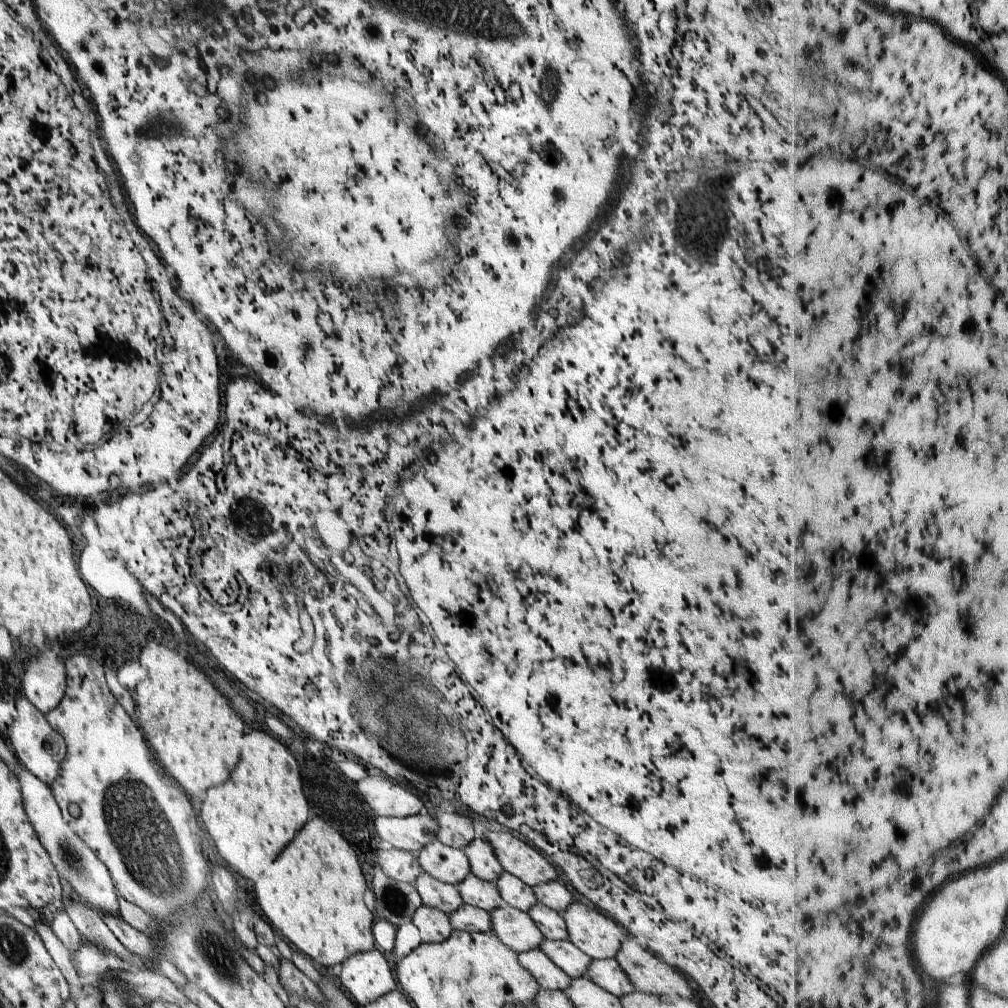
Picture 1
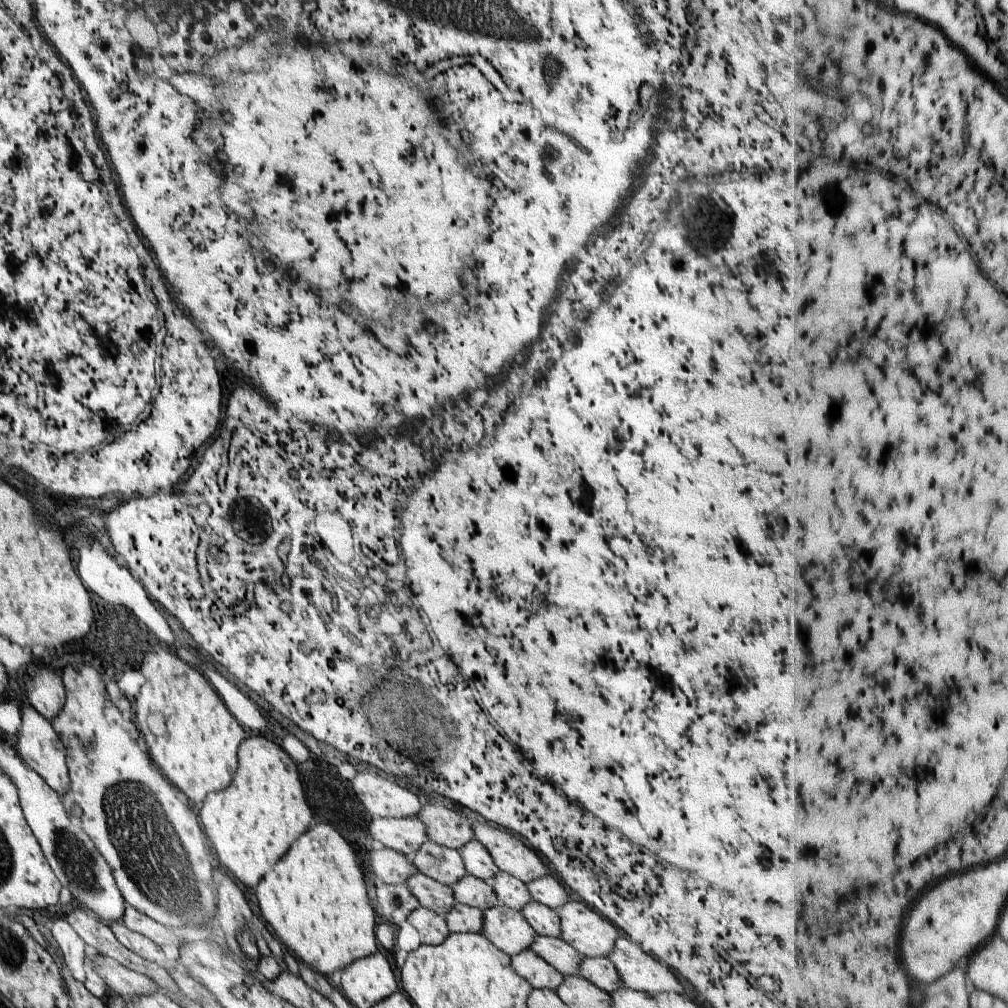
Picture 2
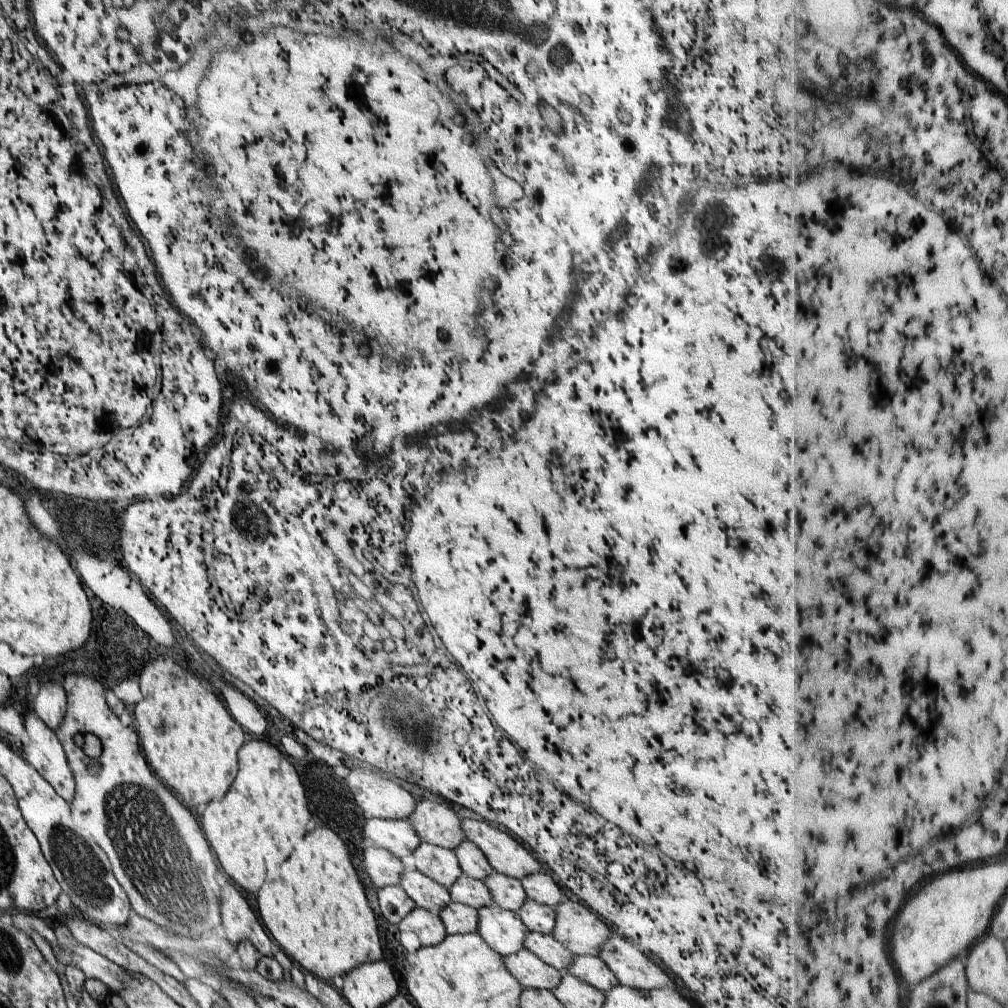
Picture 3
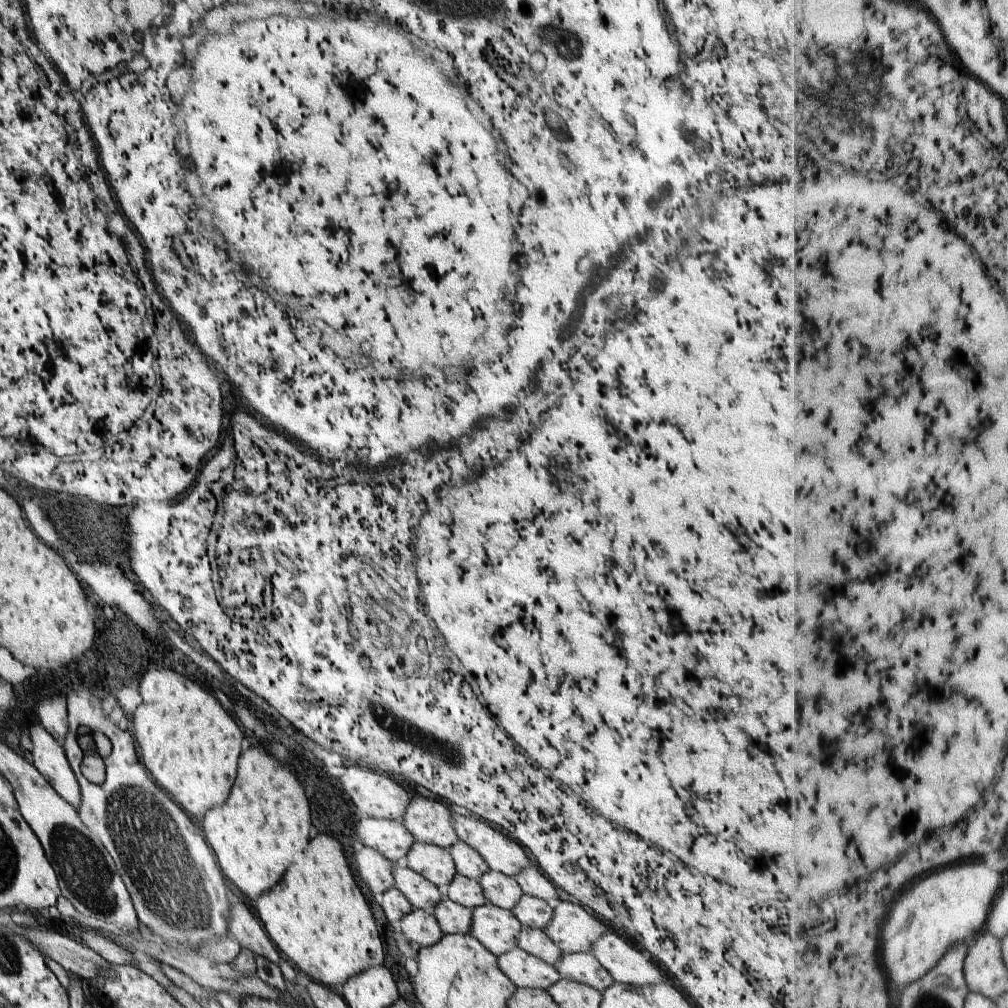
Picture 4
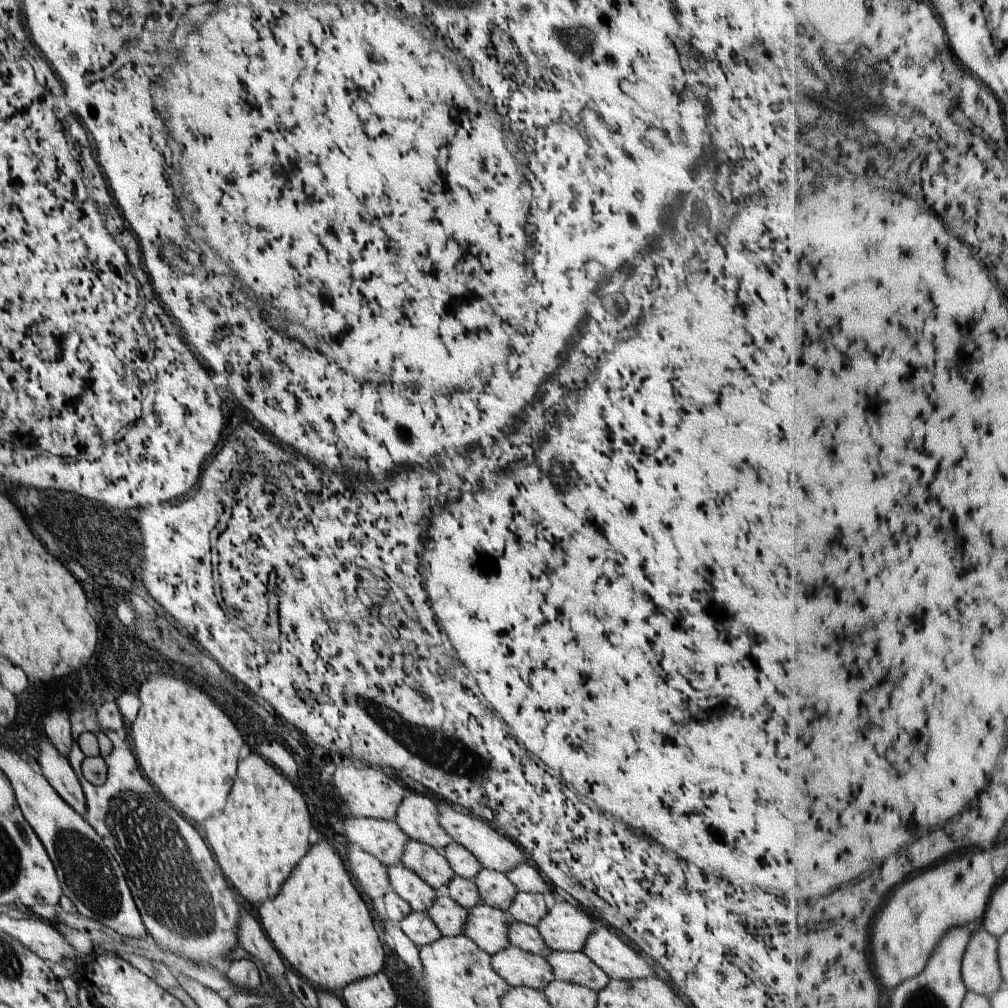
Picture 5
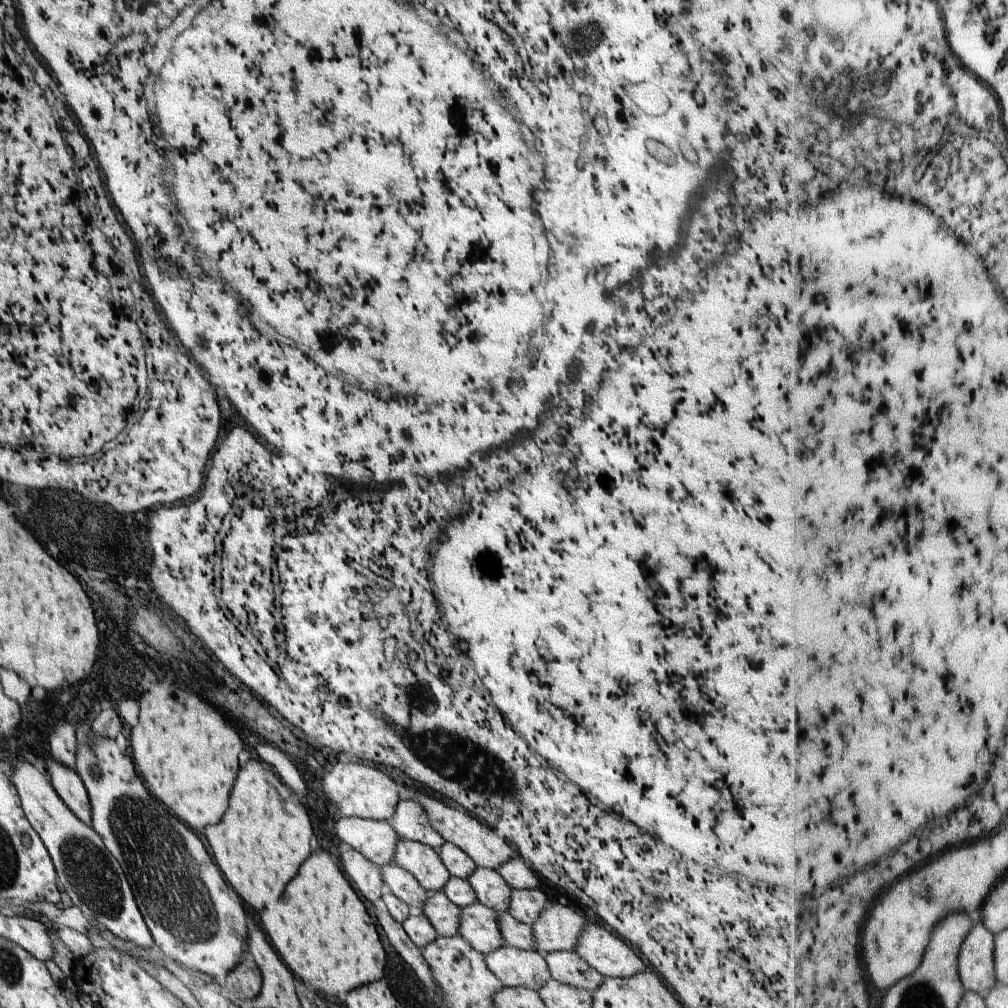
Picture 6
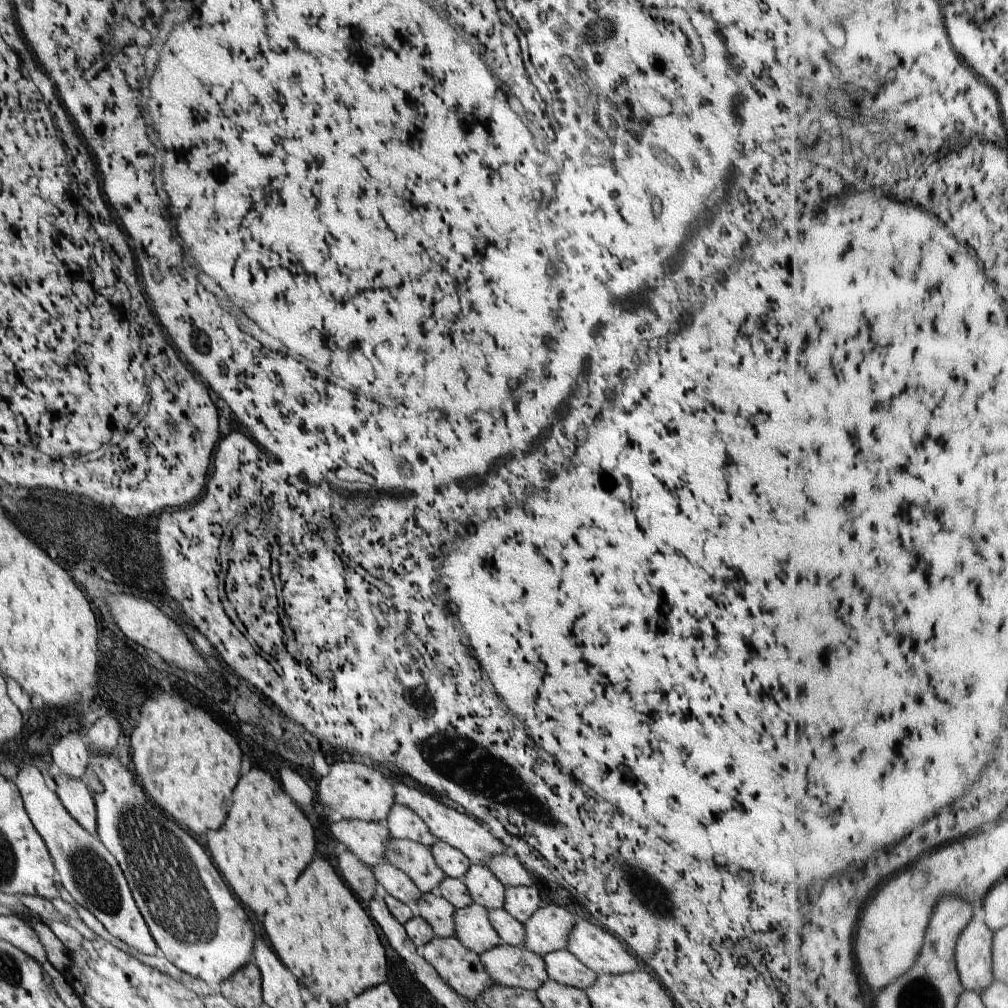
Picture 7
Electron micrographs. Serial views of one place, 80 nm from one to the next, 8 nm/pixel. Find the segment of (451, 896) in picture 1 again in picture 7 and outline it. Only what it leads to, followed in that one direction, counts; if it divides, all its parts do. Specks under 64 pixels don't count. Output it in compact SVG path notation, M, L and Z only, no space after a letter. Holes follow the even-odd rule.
M383 862L371 868L376 882L378 882L380 889L385 894L390 894L392 898L406 904L406 906L414 906L418 902L418 898L422 893L414 882L402 870L398 870L388 862Z

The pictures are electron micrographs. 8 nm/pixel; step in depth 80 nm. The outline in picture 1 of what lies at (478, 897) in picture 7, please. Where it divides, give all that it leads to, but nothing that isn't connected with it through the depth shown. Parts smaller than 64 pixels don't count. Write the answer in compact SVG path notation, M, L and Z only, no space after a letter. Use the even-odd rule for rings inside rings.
M504 871L494 882L505 904L528 913L536 904L533 888L524 884L517 876Z

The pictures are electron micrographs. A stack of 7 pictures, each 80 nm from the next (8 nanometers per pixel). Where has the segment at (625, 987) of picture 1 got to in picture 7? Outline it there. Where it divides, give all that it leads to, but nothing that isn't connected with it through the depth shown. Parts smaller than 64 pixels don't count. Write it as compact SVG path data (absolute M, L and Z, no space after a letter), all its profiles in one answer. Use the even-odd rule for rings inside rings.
M566 949L546 954L543 960L549 979L559 984L586 991L596 982L597 975Z

